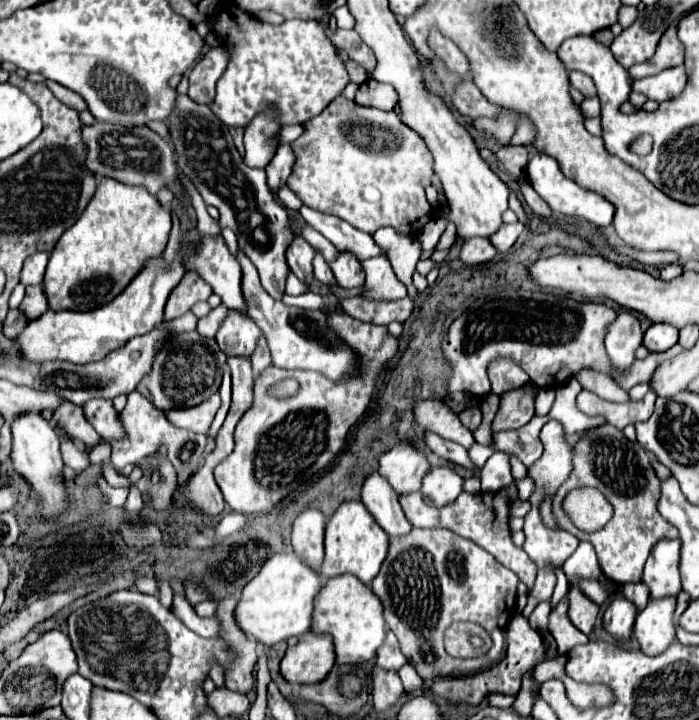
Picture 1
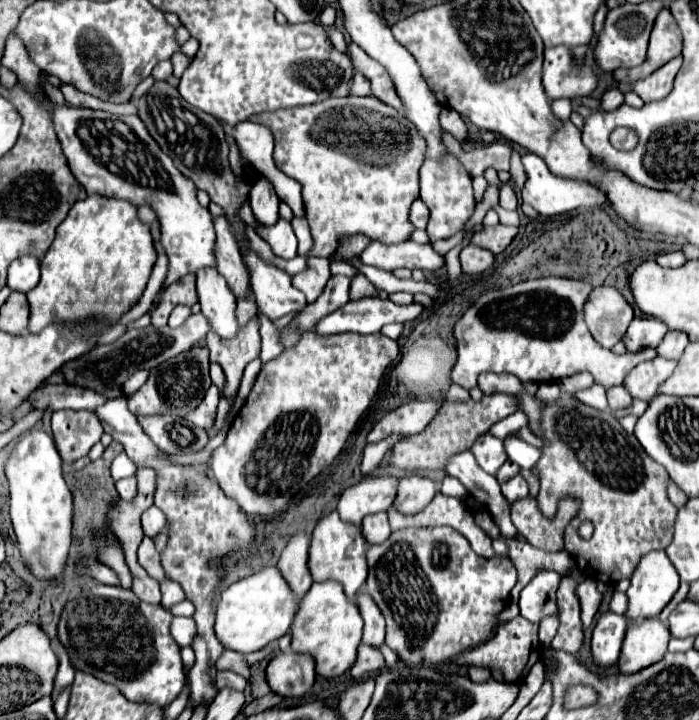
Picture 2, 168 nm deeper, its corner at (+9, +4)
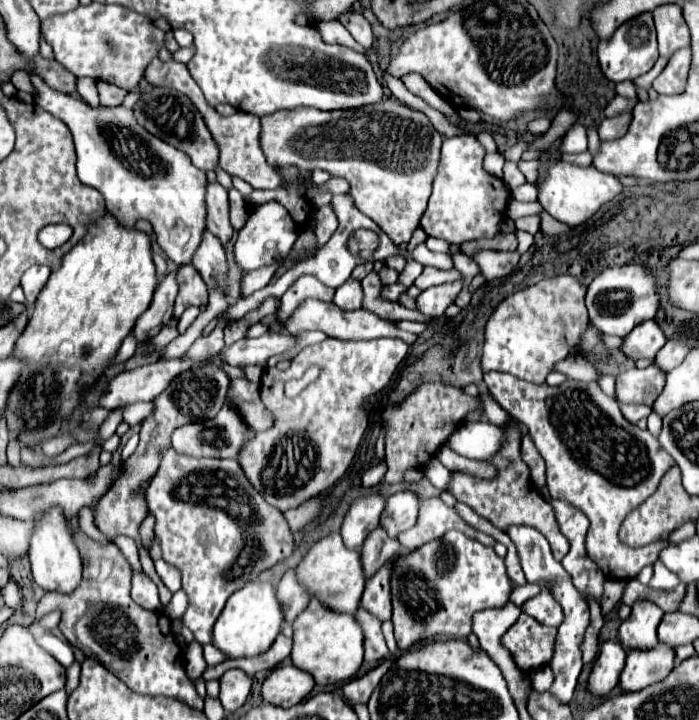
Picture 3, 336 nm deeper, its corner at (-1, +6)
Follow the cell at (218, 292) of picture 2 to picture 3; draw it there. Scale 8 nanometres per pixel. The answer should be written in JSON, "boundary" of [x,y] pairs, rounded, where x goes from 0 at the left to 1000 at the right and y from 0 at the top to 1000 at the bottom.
{"boundary":[[[292,321],[289,335],[283,340],[283,349],[275,357],[275,368],[283,374],[283,379],[292,385],[298,399],[318,399],[323,401],[323,351],[320,343],[315,338],[315,332],[309,326],[303,326],[300,321]]]}

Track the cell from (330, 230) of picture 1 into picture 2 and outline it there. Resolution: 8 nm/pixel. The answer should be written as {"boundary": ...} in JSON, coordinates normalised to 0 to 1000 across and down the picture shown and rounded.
{"boundary":[[[529,335],[515,354],[515,363],[549,376],[564,376],[569,371],[624,376],[635,371],[635,357],[627,354],[618,340],[601,340],[595,335],[575,335],[567,340]]]}

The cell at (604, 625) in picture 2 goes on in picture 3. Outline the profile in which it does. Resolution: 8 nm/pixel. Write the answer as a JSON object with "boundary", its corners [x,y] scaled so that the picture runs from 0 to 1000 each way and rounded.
{"boundary":[[[881,888],[867,890],[858,899],[858,913],[853,913],[847,935],[841,940],[841,960],[847,968],[864,968],[884,951],[893,918],[896,904],[887,899]]]}

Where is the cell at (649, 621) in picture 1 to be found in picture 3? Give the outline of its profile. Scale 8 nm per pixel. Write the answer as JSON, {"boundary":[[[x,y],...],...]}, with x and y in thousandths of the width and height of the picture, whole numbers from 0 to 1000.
{"boundary":[[[941,896],[930,904],[901,904],[887,938],[887,960],[907,963],[944,949],[964,929],[964,901]]]}

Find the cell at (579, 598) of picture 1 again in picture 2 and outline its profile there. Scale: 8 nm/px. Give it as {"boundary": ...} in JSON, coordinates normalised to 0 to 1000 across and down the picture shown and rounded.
{"boundary":[[[844,804],[833,807],[827,815],[824,815],[824,826],[827,826],[827,835],[830,835],[830,857],[833,857],[833,868],[835,871],[844,871],[856,843],[858,843],[858,835],[861,835],[861,826],[853,821],[853,810]]]}

